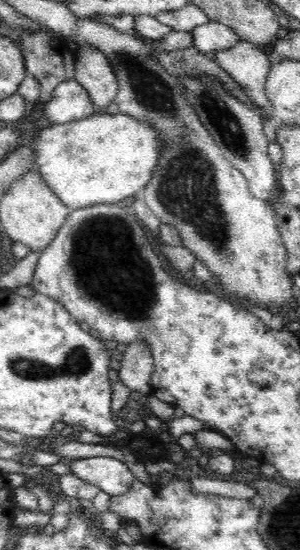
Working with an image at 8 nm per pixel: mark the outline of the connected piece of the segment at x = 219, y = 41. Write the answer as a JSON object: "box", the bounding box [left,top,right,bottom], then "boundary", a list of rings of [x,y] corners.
{"box":[190,22,240,60],"boundary":[[[219,22],[201,24],[190,32],[193,34],[192,46],[212,60],[217,51],[229,49],[240,41],[230,27]]]}

